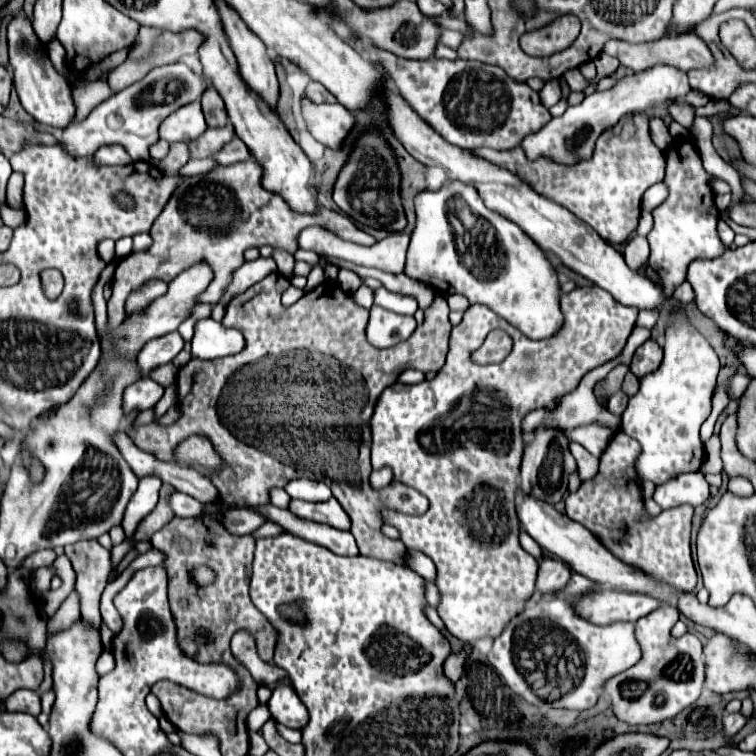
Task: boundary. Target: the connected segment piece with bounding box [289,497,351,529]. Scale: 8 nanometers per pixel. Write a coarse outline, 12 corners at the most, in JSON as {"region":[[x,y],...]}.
{"region":[[335,497],[323,503],[293,499],[289,509],[303,519],[351,527]]}

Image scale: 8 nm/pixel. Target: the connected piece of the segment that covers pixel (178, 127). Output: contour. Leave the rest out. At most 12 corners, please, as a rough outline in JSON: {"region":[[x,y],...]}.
{"region":[[189,103],[159,127],[159,139],[193,141],[207,129],[201,105]]}

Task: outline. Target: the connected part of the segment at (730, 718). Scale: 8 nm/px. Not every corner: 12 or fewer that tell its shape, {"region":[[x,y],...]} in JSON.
{"region":[[741,713],[723,717],[723,735],[727,745],[743,729],[747,719]]}

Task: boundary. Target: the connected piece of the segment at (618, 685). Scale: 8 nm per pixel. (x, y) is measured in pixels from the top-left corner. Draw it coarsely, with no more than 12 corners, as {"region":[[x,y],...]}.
{"region":[[677,609],[635,623],[643,651],[605,681],[629,725],[663,723],[697,703],[703,645],[671,637]]}

